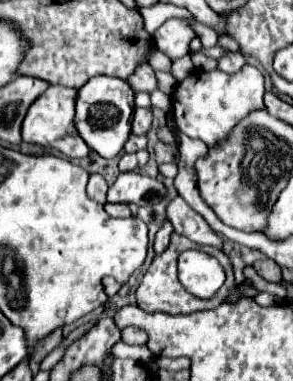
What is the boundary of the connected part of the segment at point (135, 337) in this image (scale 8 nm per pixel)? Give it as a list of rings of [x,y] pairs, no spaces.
[[[126,327],[126,329],[122,329],[122,341],[128,345],[146,345],[148,335],[138,327]]]

